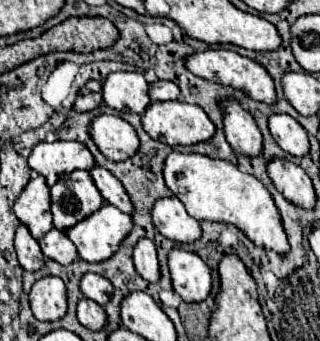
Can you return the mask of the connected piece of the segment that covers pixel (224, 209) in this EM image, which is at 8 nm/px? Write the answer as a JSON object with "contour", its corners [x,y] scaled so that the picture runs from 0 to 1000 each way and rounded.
{"contour":[[[534,446],[509,481],[509,522],[522,551],[572,592],[591,633],[609,645],[716,651],[753,669],[803,721],[859,733],[872,745],[903,733],[903,710],[878,663],[878,633],[847,569],[797,516],[753,504],[741,481],[641,452]]]}

